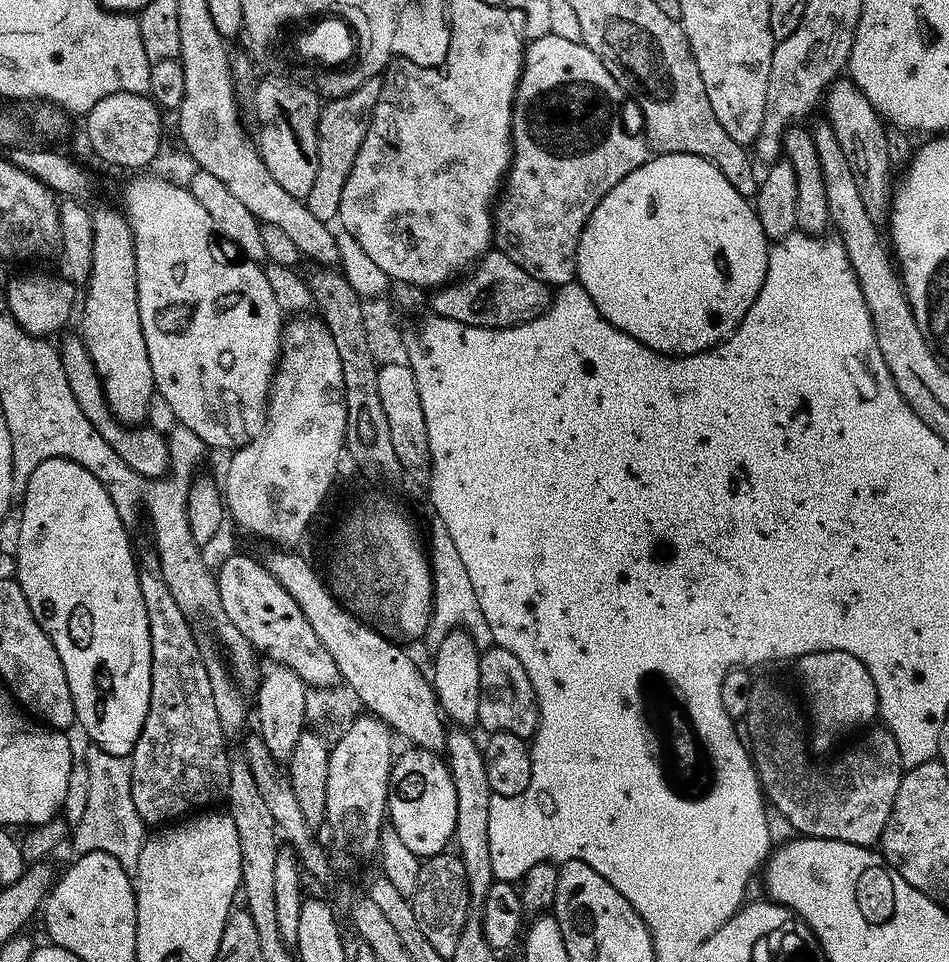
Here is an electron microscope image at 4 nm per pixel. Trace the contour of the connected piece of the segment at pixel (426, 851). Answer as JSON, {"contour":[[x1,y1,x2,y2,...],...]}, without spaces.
{"contour":[[415,746,395,757,390,781,391,792,386,809,390,826,402,843,416,856,437,856,449,847,456,834,458,802,448,765,435,752]]}

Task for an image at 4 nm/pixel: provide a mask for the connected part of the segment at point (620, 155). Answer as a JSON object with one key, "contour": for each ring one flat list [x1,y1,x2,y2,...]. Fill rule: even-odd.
{"contour":[[546,35,524,49,524,68,512,100,512,163,504,177,502,191,494,204,494,244,526,274,549,286,573,283,576,251,584,223,600,199,638,166,650,159,643,135,633,138,620,121,622,90,583,42]]}

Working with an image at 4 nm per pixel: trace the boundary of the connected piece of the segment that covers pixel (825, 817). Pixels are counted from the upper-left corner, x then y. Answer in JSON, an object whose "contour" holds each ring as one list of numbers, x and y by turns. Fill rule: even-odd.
{"contour":[[753,687,746,723,746,744,750,749,752,764,756,767,756,779,764,790,767,803,773,809,776,807,788,819,789,826,800,831,797,833,801,837,841,840,863,848,879,841,888,825,894,798,906,771,898,750,898,742,894,742,894,734,890,734,888,728,869,727,863,733,865,736,841,760,819,768,818,765,812,764,811,758,808,757,808,740,804,737,804,720,800,717,799,710,794,705,787,704,778,689]]}

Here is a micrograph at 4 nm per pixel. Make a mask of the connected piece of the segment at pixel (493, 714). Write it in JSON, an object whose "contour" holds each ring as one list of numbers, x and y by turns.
{"contour":[[495,646,483,649,480,653,480,693,478,694,478,724,485,728,485,733,505,732,506,734,518,734,525,738,531,738,536,734,536,727,540,724,540,707,536,705,534,686,518,658,510,654,510,650]]}

